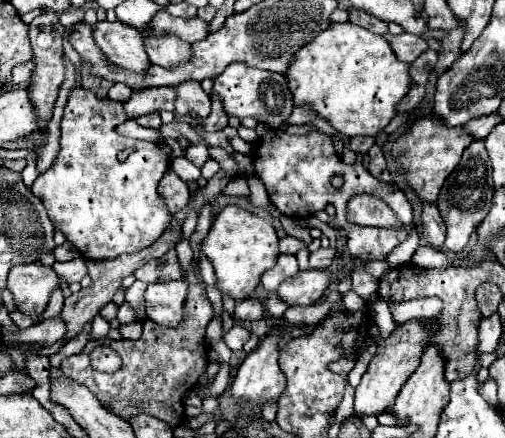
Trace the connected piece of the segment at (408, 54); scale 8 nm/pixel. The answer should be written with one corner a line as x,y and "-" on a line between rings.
403,32
403,34
399,34
399,36
385,34
385,38
389,40
389,44
391,44
393,52
397,54
397,58
399,58
401,62
409,62
409,64
411,64
413,60
417,60
417,58
429,48
429,44
427,44
425,38
415,36
415,34
409,34
409,32

